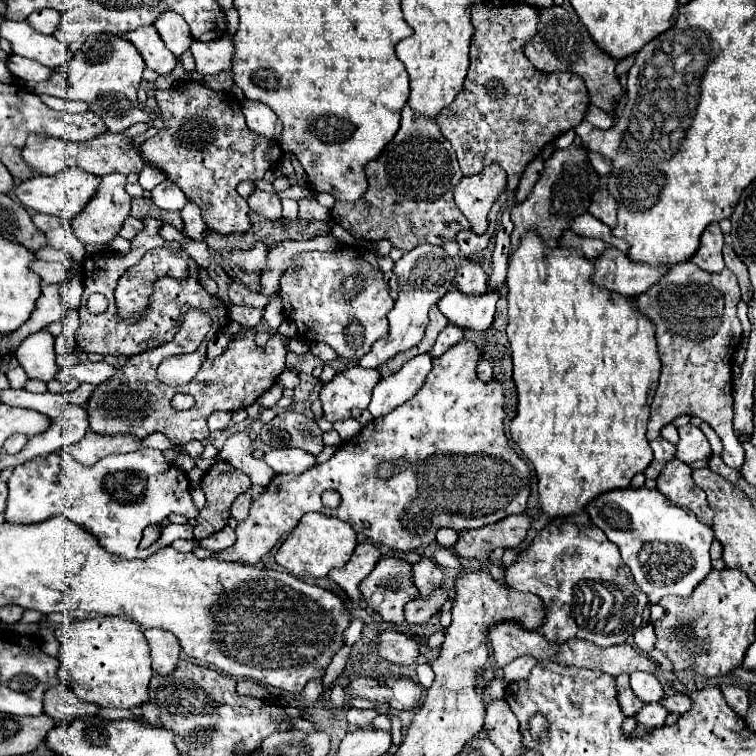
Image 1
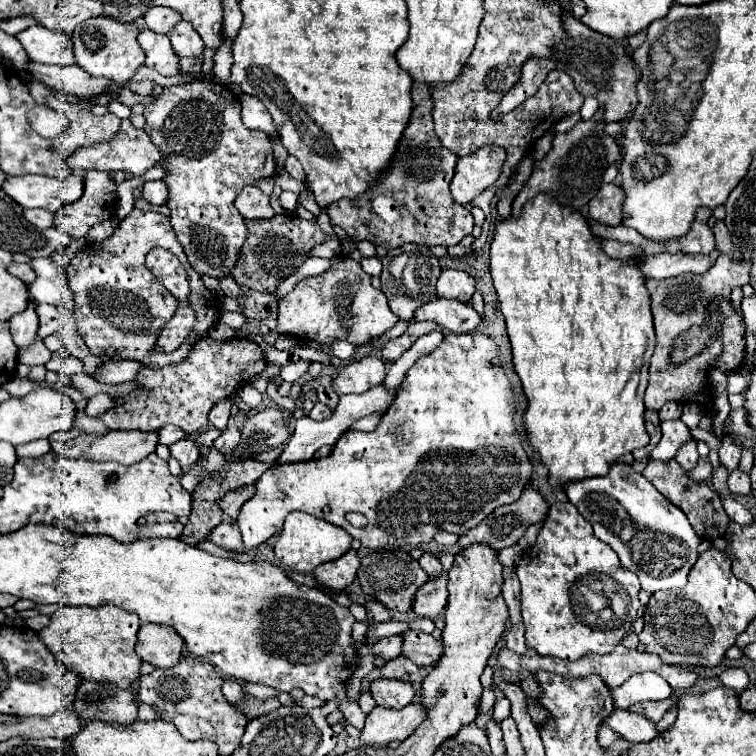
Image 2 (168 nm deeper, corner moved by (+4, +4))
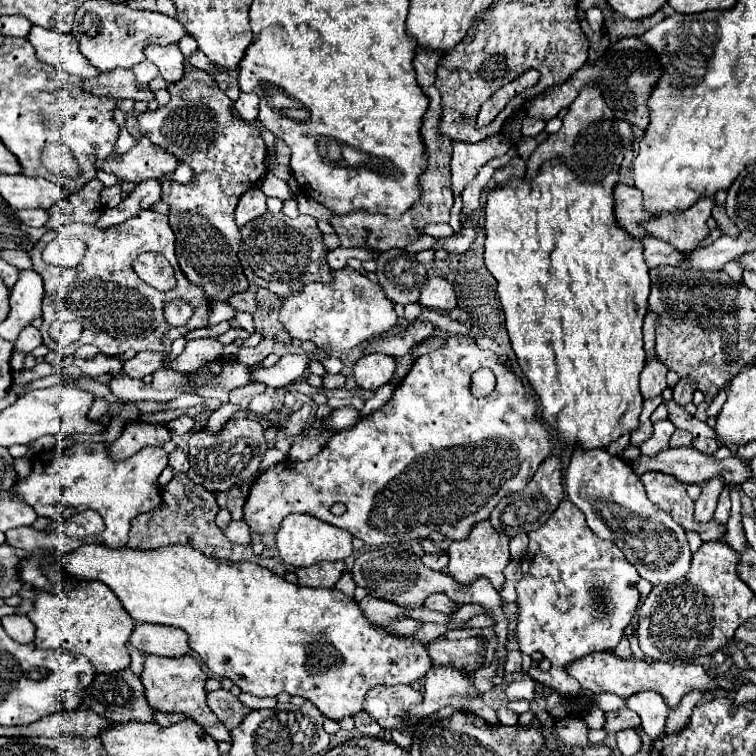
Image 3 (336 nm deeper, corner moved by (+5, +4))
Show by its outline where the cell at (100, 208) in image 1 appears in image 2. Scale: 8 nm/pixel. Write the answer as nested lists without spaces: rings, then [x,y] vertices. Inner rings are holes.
[[[106,172],[84,174],[84,194],[56,214],[56,226],[72,238],[86,238],[88,230],[116,216],[116,186]]]

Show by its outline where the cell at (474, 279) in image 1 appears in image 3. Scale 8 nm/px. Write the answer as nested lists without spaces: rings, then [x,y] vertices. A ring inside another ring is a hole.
[[[429,278],[427,280],[427,286],[425,286],[425,292],[421,292],[421,300],[419,300],[421,306],[427,306],[427,308],[437,308],[437,310],[453,310],[457,306],[457,290],[455,290],[455,284],[445,280],[445,278]]]

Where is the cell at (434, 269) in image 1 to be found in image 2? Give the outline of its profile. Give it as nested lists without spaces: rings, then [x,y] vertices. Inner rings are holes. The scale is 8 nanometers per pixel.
[[[404,244],[402,248],[388,250],[388,254],[382,258],[382,266],[384,266],[382,274],[380,274],[382,292],[386,294],[392,312],[400,320],[410,322],[414,318],[416,308],[420,308],[424,302],[430,302],[432,298],[436,298],[436,280],[438,280],[442,270],[440,270],[438,258],[430,252],[430,248],[418,246],[418,244]],[[398,258],[400,258],[400,262],[398,262],[400,268],[390,270],[392,262],[398,260]]]

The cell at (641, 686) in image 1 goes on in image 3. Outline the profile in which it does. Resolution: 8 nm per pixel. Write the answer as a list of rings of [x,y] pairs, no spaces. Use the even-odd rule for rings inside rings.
[[[645,690],[637,692],[629,698],[625,698],[625,706],[639,714],[641,726],[647,736],[653,740],[661,738],[665,734],[665,720],[667,720],[667,706],[659,692]]]

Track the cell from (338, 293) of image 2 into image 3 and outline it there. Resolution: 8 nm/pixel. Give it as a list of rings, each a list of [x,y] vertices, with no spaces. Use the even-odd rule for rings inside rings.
[[[345,266],[333,270],[333,282],[329,284],[307,284],[301,292],[281,298],[279,320],[283,328],[301,342],[313,340],[317,348],[349,350],[361,342],[375,338],[377,334],[393,328],[399,318],[393,310],[393,302],[387,300],[381,286],[361,272]]]

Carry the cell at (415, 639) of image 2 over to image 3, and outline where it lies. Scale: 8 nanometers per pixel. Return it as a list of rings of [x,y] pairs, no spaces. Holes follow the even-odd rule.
[[[437,638],[429,642],[427,646],[429,658],[433,666],[453,666],[453,668],[473,668],[479,670],[485,662],[485,644],[479,644],[477,638],[467,638],[467,640],[445,640]]]

